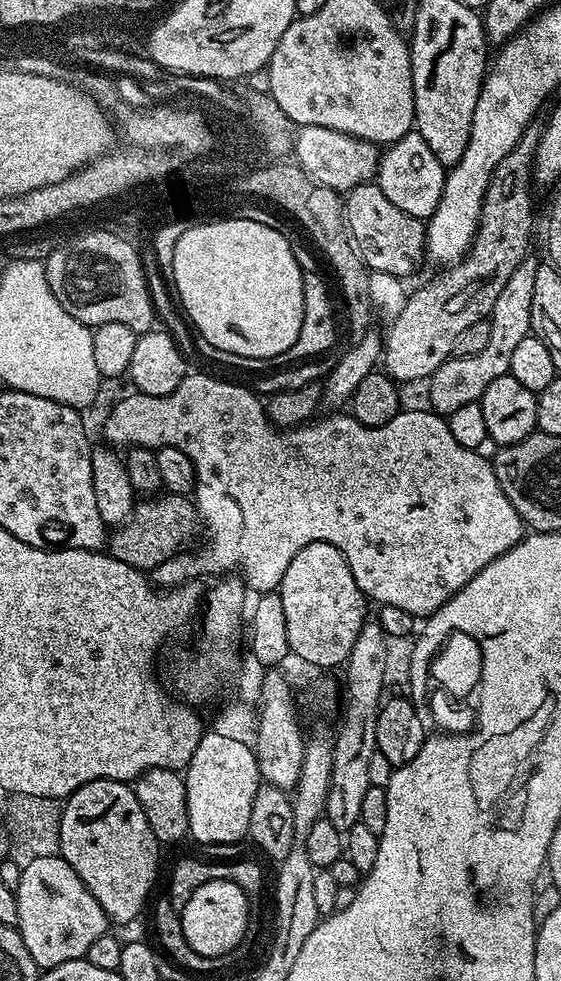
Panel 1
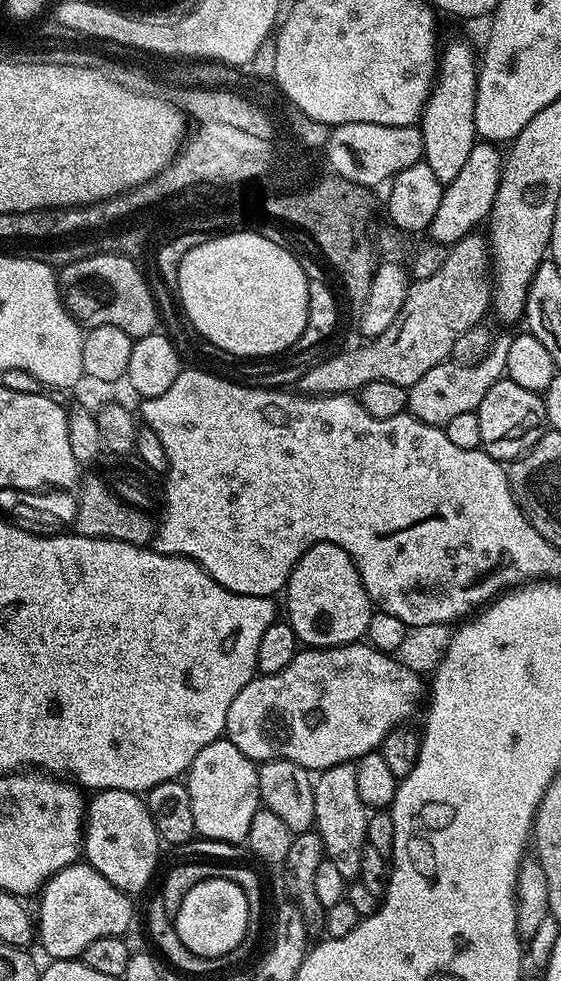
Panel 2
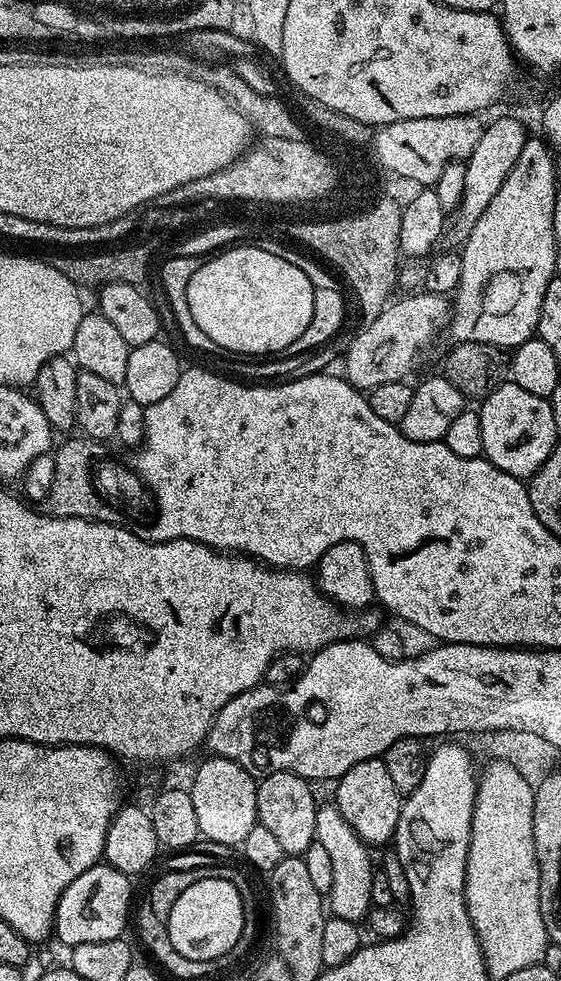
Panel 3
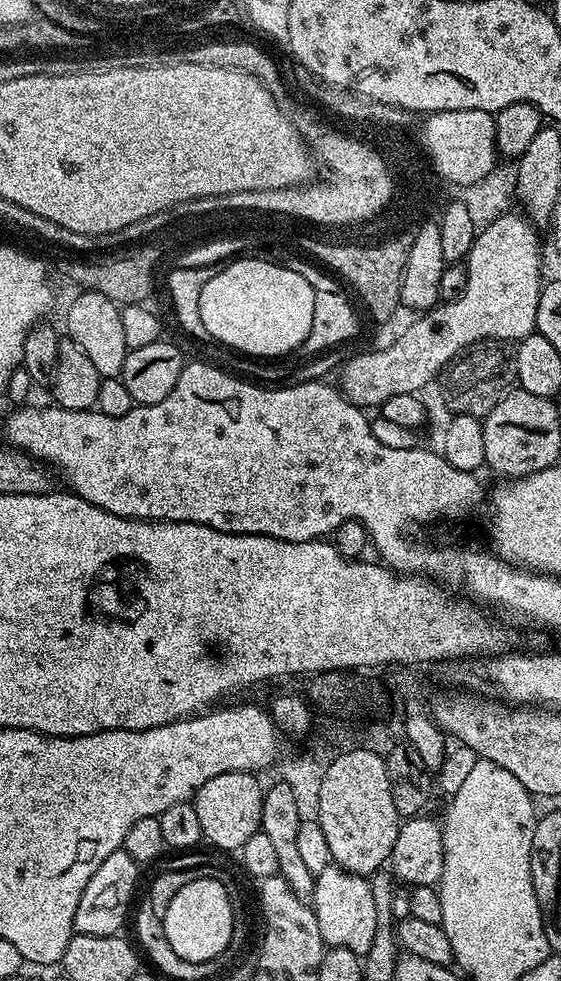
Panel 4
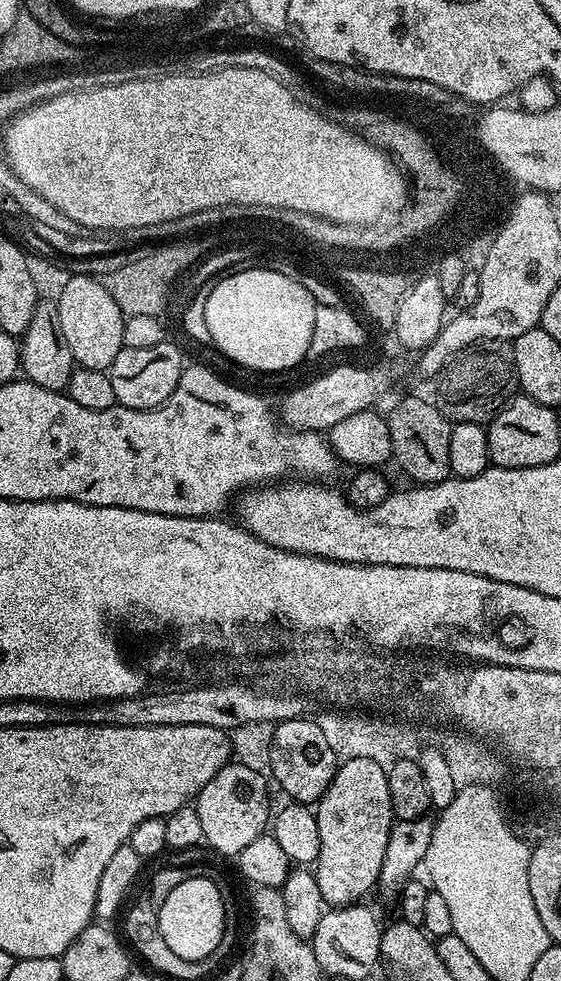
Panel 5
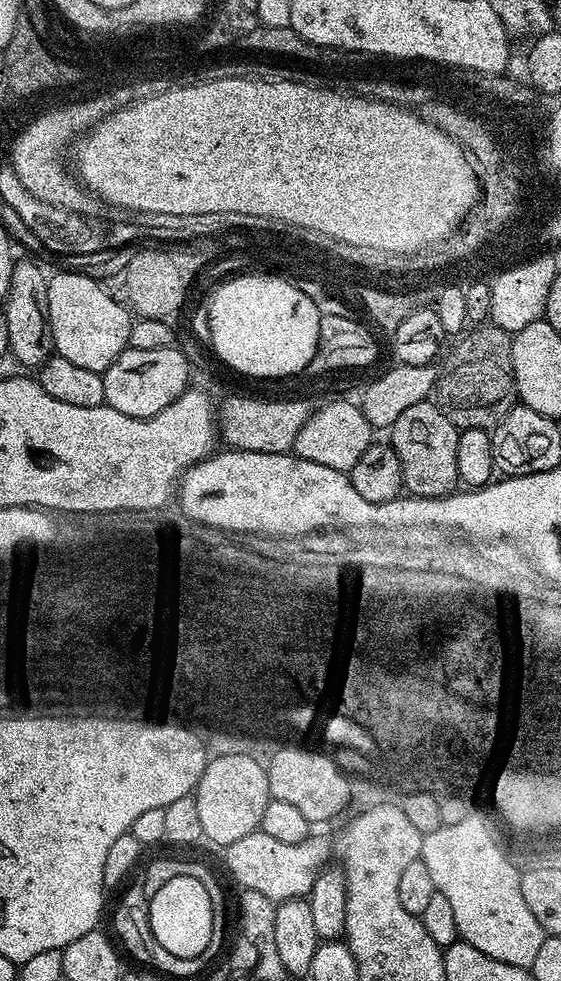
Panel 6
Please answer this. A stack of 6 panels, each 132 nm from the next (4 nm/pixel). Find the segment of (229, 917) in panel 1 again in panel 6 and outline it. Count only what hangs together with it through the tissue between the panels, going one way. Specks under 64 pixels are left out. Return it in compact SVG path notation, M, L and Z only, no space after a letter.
M189 876L170 878L157 892L151 893L148 902L150 914L150 930L154 930L154 938L162 942L170 954L178 958L194 958L206 950L214 930L214 910L206 887L197 878Z

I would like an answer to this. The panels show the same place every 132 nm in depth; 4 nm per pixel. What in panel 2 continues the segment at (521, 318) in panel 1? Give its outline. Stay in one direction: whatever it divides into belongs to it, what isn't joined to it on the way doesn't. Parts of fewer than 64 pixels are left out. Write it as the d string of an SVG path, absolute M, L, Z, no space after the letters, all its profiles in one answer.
M497 335L493 339L488 356L482 362L477 364L445 362L434 366L434 370L427 374L422 374L422 378L418 378L418 382L414 382L408 389L407 411L414 418L433 424L436 428L444 428L458 414L475 412L482 398L486 398L486 390L490 390L494 382L505 379L508 370L506 357L510 354L511 341L511 335Z

